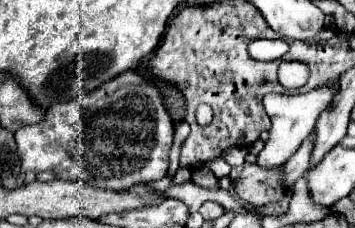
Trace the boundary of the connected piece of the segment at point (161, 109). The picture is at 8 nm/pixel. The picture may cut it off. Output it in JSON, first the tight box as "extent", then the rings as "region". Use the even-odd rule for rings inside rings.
{"extent":[16,69,174,189],"region":[[[130,69],[108,83],[100,85],[100,89],[90,91],[84,99],[72,99],[68,103],[54,103],[48,109],[48,115],[38,125],[20,127],[16,131],[18,155],[20,155],[20,171],[42,173],[52,171],[56,179],[68,181],[84,181],[104,189],[128,189],[134,183],[150,183],[158,181],[168,173],[168,153],[174,141],[174,125],[172,117],[164,105],[164,95],[160,91],[158,81],[144,79],[138,71]]]}

